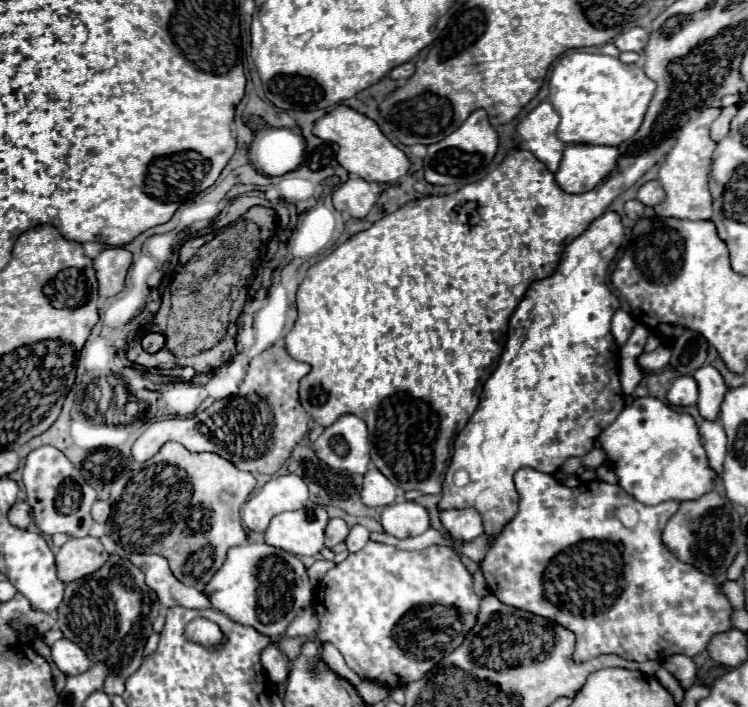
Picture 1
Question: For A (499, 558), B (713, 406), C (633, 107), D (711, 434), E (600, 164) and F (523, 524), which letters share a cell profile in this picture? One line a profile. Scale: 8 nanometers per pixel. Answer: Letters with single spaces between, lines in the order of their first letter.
A F
B
C
D
E

